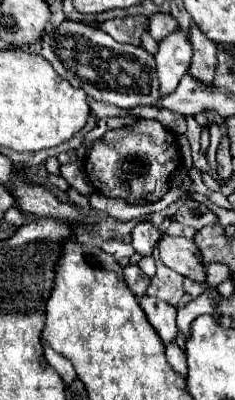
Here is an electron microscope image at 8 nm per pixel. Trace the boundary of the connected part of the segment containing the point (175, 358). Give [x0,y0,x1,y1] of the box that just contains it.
[166,344,188,376]

